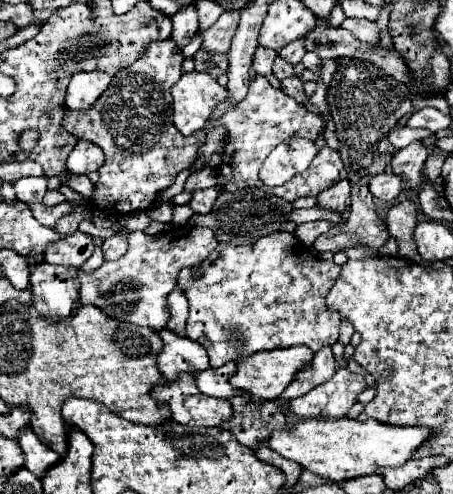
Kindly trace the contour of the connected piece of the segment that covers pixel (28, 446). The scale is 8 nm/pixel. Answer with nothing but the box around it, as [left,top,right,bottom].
[19,428,61,478]

